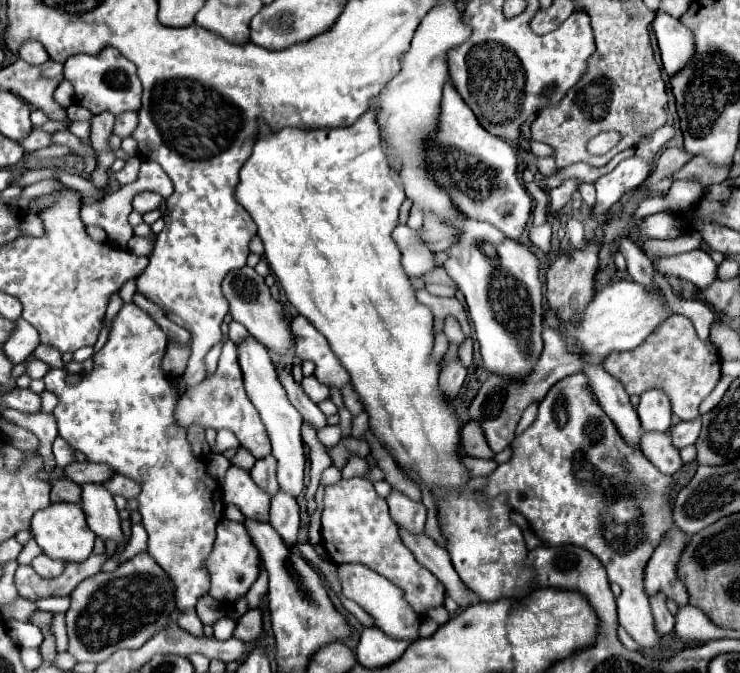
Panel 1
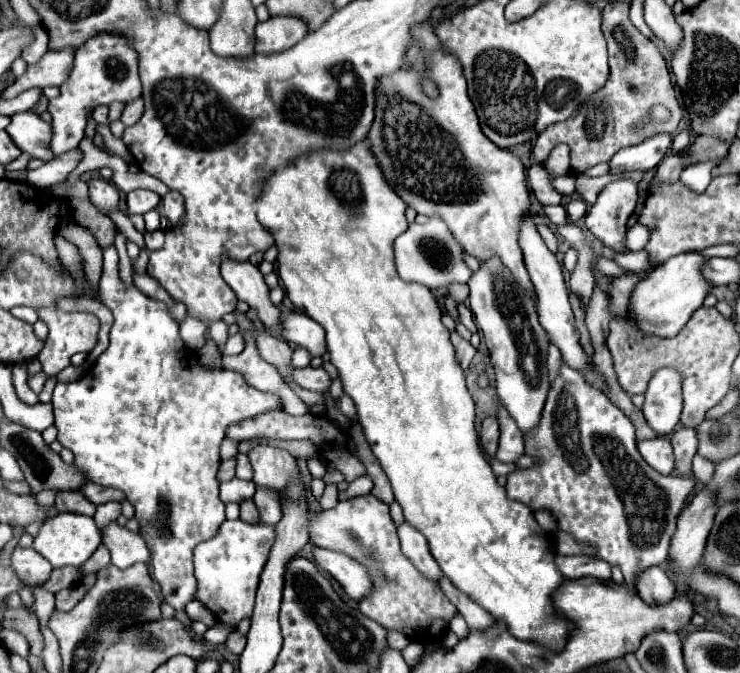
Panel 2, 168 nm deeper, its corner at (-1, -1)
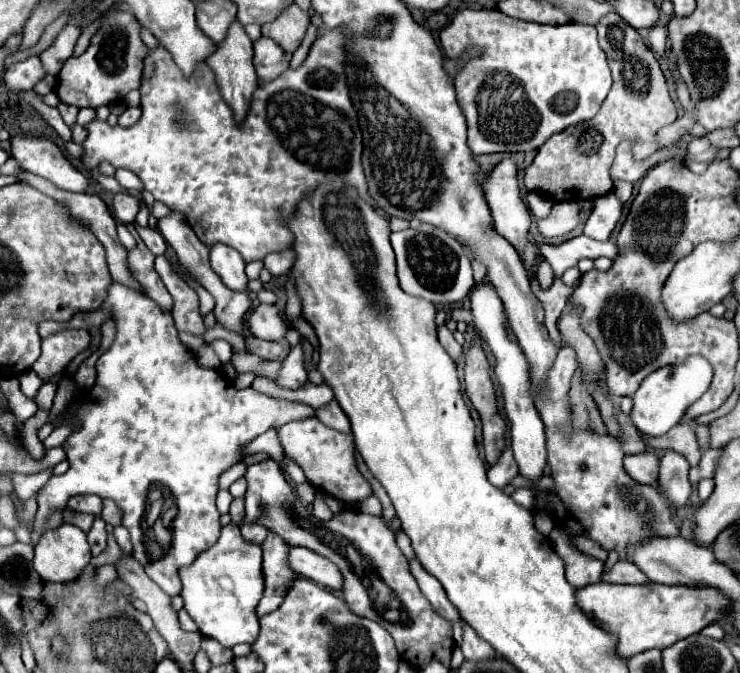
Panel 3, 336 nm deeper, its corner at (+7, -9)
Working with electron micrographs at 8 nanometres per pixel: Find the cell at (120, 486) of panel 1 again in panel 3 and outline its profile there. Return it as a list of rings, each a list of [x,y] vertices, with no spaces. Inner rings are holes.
[[[76,495],[68,501],[68,505],[72,511],[80,511],[80,513],[92,513],[98,515],[102,511],[102,499],[98,495]]]

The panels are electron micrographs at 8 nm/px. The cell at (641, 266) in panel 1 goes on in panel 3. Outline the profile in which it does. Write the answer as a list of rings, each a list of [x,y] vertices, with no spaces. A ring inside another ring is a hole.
[[[614,193],[598,197],[592,215],[584,223],[584,235],[598,241],[606,241],[614,231],[620,215],[622,215],[622,203],[616,199]]]

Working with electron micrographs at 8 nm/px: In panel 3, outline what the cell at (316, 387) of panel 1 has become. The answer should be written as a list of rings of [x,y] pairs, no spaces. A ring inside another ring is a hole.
[[[298,343],[290,349],[290,355],[282,361],[282,367],[276,375],[276,385],[286,389],[298,389],[308,381],[308,373],[304,369],[304,349]]]

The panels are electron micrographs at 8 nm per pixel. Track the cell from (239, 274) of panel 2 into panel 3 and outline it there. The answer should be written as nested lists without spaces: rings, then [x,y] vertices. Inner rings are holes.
[[[214,243],[210,247],[210,265],[214,269],[216,275],[220,275],[222,283],[226,287],[230,287],[232,291],[246,291],[246,283],[248,283],[248,277],[244,273],[244,259],[242,255],[232,249],[232,247],[226,247],[222,243]]]

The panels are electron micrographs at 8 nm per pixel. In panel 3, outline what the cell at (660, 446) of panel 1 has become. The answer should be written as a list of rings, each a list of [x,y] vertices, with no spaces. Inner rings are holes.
[[[642,453],[642,455],[628,455],[624,457],[624,471],[642,485],[654,483],[658,477],[658,457],[654,453]]]

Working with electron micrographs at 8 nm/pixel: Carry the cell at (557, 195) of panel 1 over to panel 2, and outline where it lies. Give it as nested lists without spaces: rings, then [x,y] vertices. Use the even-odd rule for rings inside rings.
[[[656,135],[646,139],[640,145],[628,147],[618,151],[610,159],[610,175],[626,173],[626,171],[648,171],[654,169],[666,155],[666,151],[672,147],[672,135]]]

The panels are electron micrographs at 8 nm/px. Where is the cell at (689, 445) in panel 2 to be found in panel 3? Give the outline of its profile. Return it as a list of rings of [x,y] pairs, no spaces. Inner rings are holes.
[[[668,451],[660,459],[658,491],[676,509],[682,509],[688,505],[688,499],[690,499],[692,489],[694,489],[688,481],[688,469],[690,469],[688,461],[682,455],[676,455],[674,451]]]

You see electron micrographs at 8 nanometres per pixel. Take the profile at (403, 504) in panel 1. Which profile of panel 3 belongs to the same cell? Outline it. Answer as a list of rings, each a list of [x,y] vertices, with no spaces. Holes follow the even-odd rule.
[[[412,561],[412,563],[410,563],[410,571],[412,571],[412,575],[418,579],[418,585],[420,585],[424,597],[432,603],[434,611],[436,611],[438,615],[442,615],[446,621],[452,623],[454,639],[456,639],[456,645],[460,647],[460,645],[462,645],[462,619],[460,619],[458,609],[448,601],[448,597],[446,597],[446,593],[444,593],[444,589],[442,589],[442,583],[440,583],[436,577],[428,575],[428,571],[426,571],[418,561]]]

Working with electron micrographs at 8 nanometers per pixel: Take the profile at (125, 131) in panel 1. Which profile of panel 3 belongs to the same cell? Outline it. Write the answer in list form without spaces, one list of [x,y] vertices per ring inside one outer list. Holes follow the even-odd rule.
[[[128,107],[120,117],[118,117],[118,125],[122,127],[130,127],[140,119],[140,107]]]

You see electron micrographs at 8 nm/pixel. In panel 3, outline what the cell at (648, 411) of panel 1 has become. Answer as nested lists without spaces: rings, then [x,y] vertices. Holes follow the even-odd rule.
[[[690,355],[684,363],[678,365],[666,365],[650,373],[638,387],[638,391],[632,395],[634,407],[630,411],[632,423],[638,427],[640,433],[660,437],[666,435],[686,413],[686,407],[690,407],[696,399],[700,399],[710,383],[712,383],[714,371],[712,365],[706,363],[702,355]]]

